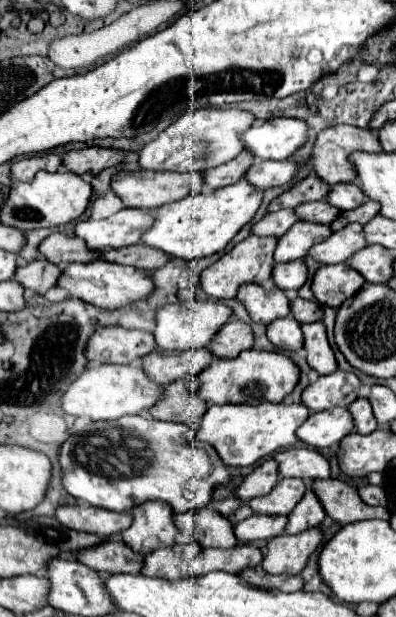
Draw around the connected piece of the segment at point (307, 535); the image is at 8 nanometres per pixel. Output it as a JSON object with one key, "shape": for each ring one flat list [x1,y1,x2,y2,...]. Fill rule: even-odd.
{"shape":[[312,527,310,531,298,535,278,535,268,541,268,553,262,561,262,569,274,575,302,573,310,555,318,549,322,539,324,533,318,527]]}

